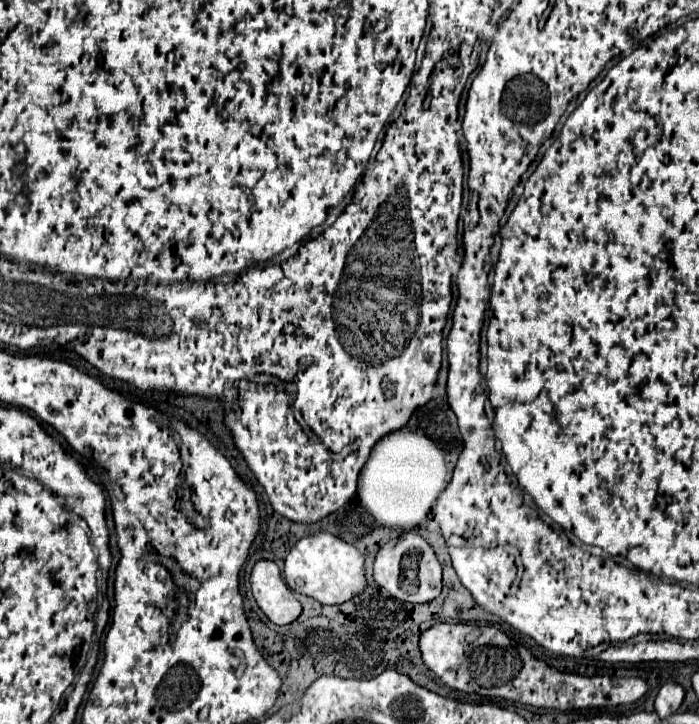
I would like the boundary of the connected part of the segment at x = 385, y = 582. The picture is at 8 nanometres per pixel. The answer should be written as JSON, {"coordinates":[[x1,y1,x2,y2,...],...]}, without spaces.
{"coordinates":[[404,533,388,541,374,559,374,581,384,587,392,597,408,603,428,603,440,595,442,567,432,547,418,533]]}

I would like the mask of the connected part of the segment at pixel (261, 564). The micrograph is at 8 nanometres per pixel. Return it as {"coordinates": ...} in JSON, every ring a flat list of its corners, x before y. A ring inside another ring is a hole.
{"coordinates":[[256,561,250,575,250,585,258,607,272,623,288,625,302,613,302,605,282,581,280,569,274,561]]}

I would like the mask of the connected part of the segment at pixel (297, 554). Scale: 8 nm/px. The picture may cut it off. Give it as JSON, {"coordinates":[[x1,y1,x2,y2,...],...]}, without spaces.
{"coordinates":[[332,533,308,535,302,537,284,559,284,581,290,589,316,599,322,605,338,605,364,591,364,555]]}

